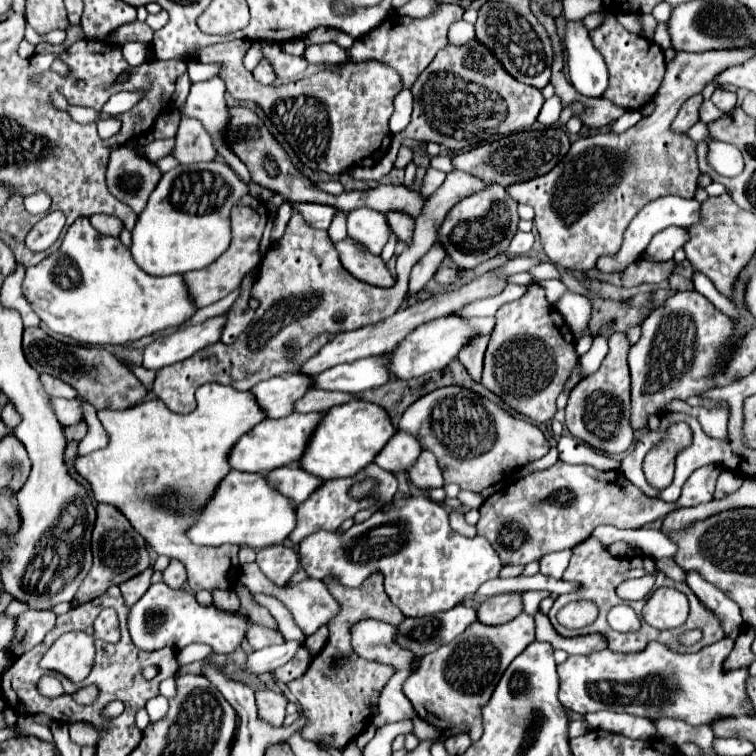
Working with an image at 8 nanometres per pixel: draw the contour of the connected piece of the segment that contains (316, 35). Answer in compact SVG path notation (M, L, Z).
M320 27L312 31L306 38L303 39L306 46L311 44L322 44L326 42L335 42L346 50L349 50L355 41L348 34L335 29Z

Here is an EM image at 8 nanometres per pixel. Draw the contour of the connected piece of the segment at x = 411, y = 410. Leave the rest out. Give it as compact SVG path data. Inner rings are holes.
M459 386L439 388L427 396L419 398L417 402L413 402L401 416L399 430L415 436L423 450L429 450L431 454L435 454L439 468L443 472L445 484L453 482L453 484L459 484L461 490L471 490L471 492L483 492L485 488L503 482L505 478L513 476L513 472L521 464L545 456L551 448L549 442L545 440L543 432L537 426L511 416L507 410L499 408L497 404L477 396L475 392L471 392L467 388L459 388Z

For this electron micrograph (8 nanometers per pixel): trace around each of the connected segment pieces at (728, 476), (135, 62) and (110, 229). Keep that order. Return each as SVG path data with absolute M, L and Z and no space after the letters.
M723 470L719 480L717 480L717 488L715 488L715 500L721 500L723 496L729 496L733 494L739 486L743 484L743 476L739 476L737 472L731 472L731 470Z
M127 42L121 46L123 48L123 56L129 62L129 66L139 66L147 59L147 44L139 44L139 42Z
M93 214L89 220L91 220L91 224L93 224L103 236L115 236L115 238L119 238L119 234L121 234L121 230L123 230L121 220L115 218L115 216Z

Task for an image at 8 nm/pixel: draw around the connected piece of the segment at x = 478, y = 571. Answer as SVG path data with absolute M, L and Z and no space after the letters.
M423 496L401 500L401 502L391 502L379 512L375 512L369 520L361 524L353 524L345 532L343 530L315 532L301 542L299 558L309 578L325 580L327 576L331 576L347 588L359 588L367 580L367 576L381 572L385 578L387 596L391 598L395 606L401 608L401 612L407 618L429 616L429 614L437 614L437 612L453 608L467 594L473 594L483 582L487 582L489 578L495 578L503 566L499 562L497 552L483 536L465 538L457 534L449 526L449 512L445 510L445 506L429 498L423 498Z

